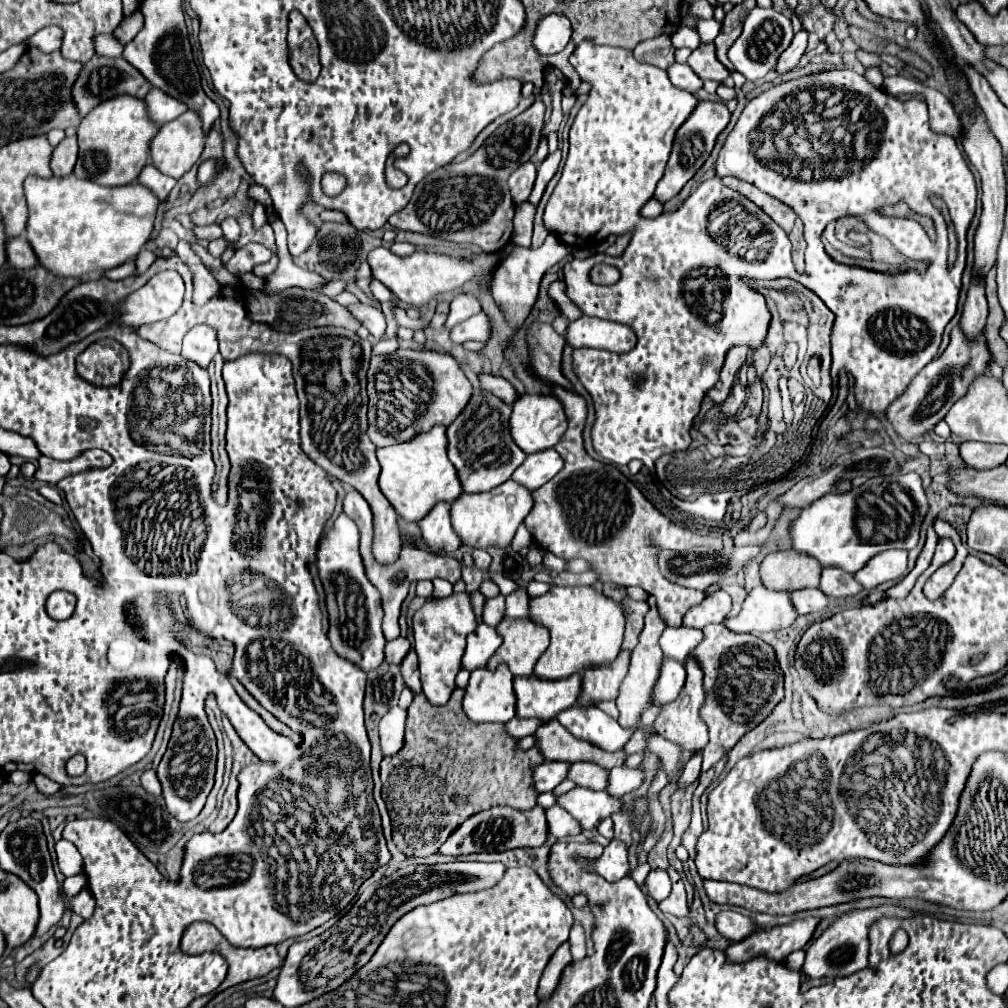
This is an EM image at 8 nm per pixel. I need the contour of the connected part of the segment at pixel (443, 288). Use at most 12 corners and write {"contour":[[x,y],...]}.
{"contour":[[386,247],[368,253],[372,277],[412,307],[456,293],[498,255],[456,261]]}

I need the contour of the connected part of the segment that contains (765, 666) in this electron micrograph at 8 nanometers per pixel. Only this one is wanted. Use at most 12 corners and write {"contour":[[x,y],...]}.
{"contour":[[706,625],[702,773],[784,697],[770,645]]}

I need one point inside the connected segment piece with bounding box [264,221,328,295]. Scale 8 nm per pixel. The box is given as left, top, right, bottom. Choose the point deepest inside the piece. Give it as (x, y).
(287, 275)

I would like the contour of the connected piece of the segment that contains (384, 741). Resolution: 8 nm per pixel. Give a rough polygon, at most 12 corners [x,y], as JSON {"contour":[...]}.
{"contour":[[392,707],[380,719],[384,755],[402,749],[406,711]]}

